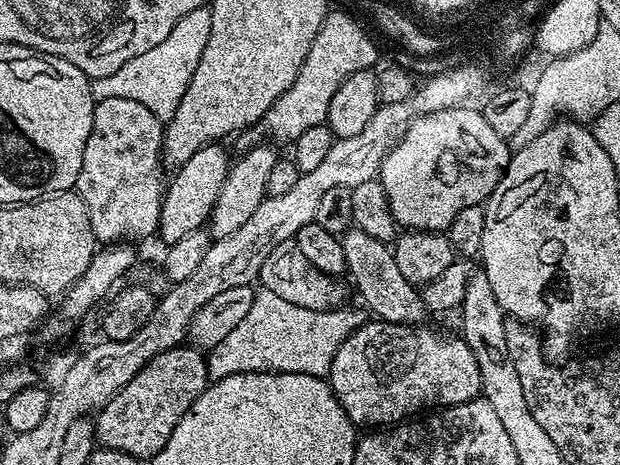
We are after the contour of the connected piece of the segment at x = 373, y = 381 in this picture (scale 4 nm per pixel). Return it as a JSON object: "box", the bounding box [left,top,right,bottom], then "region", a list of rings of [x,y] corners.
{"box":[326,319,481,427],"region":[[[368,319],[338,347],[326,380],[353,425],[391,427],[409,420],[410,415],[481,396],[478,359],[463,336],[447,337],[436,329],[424,328]]]}

